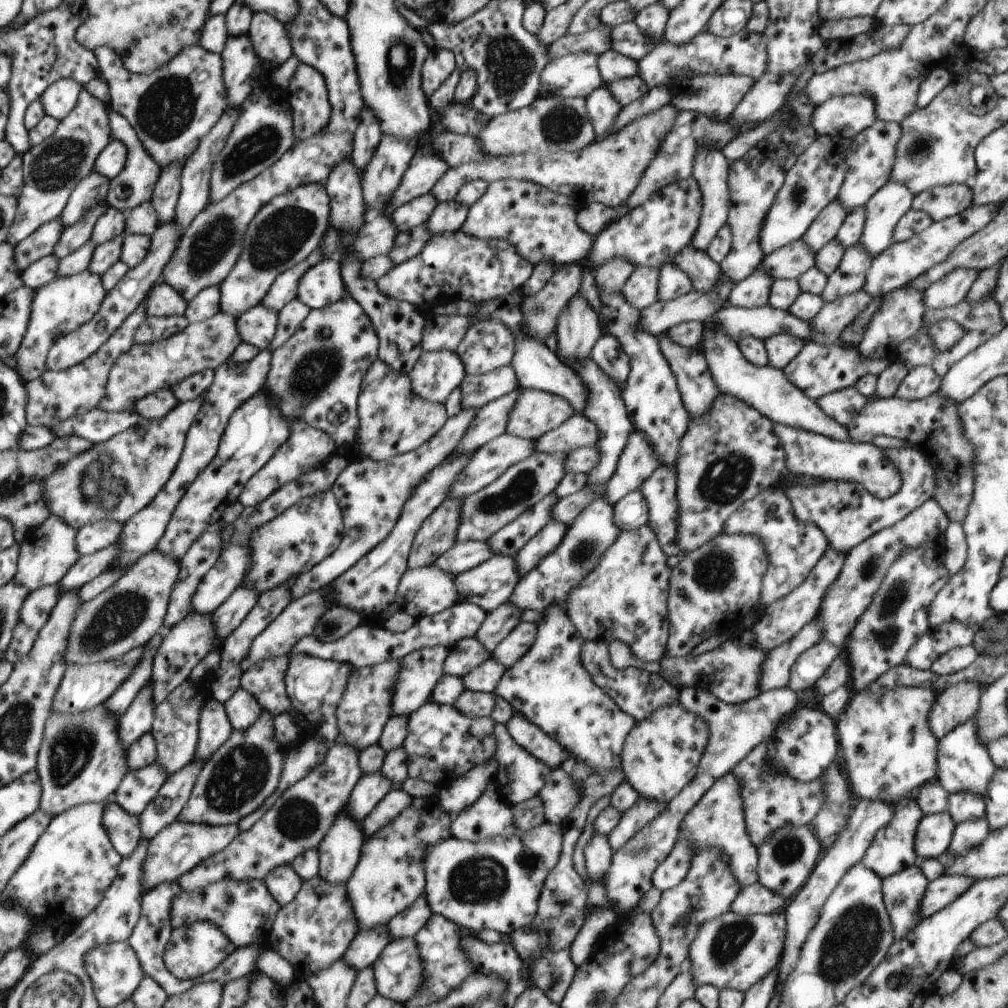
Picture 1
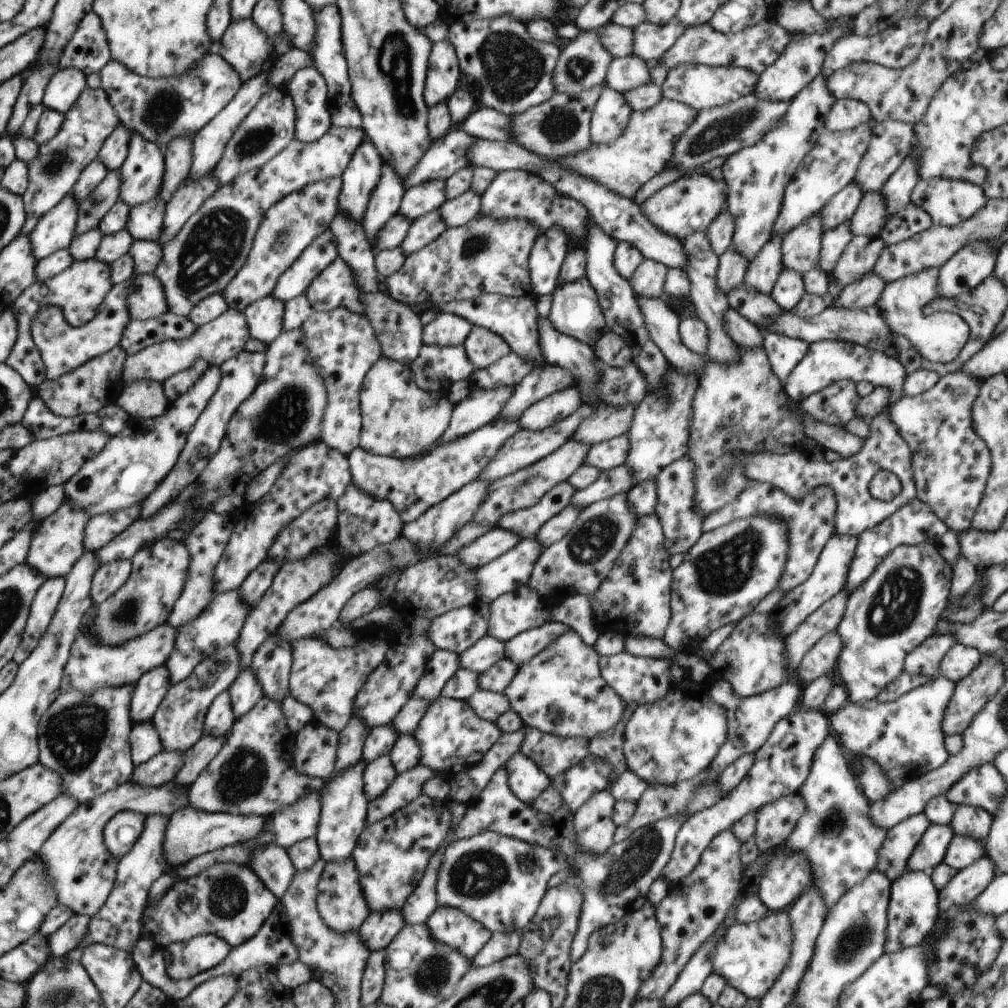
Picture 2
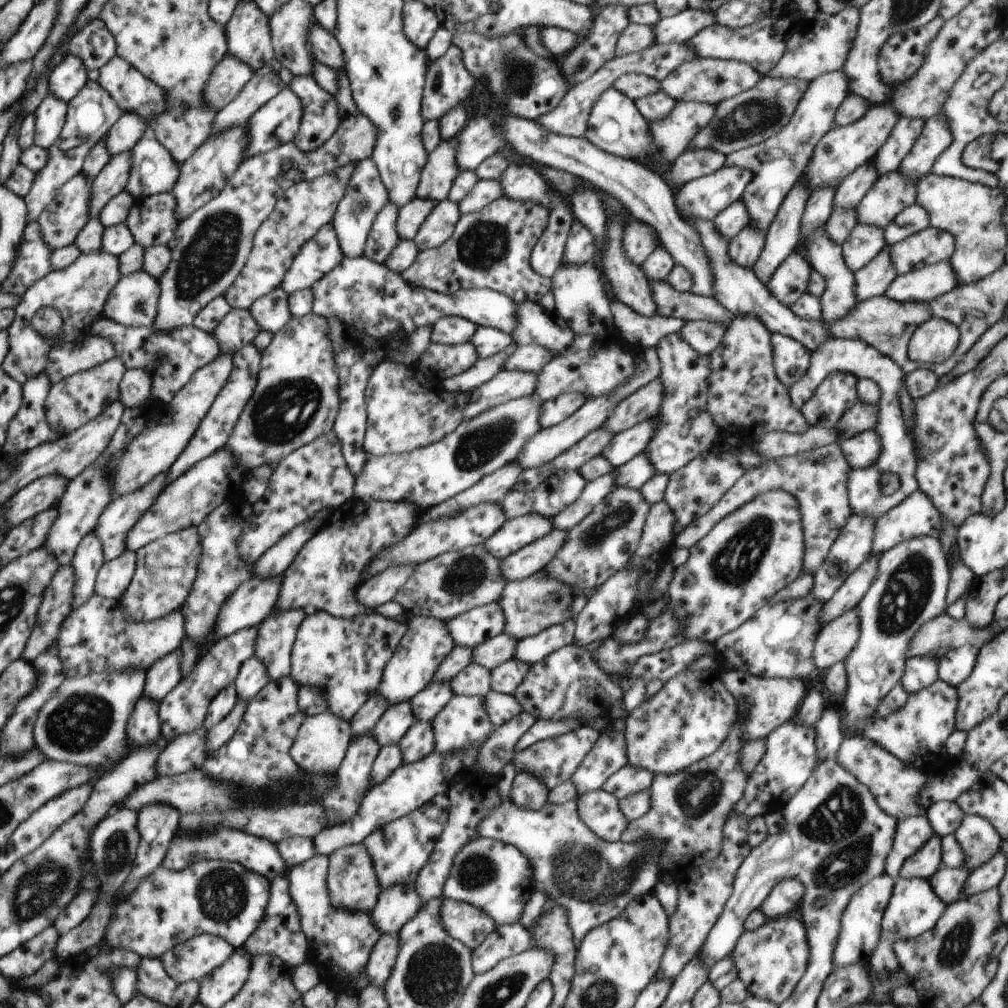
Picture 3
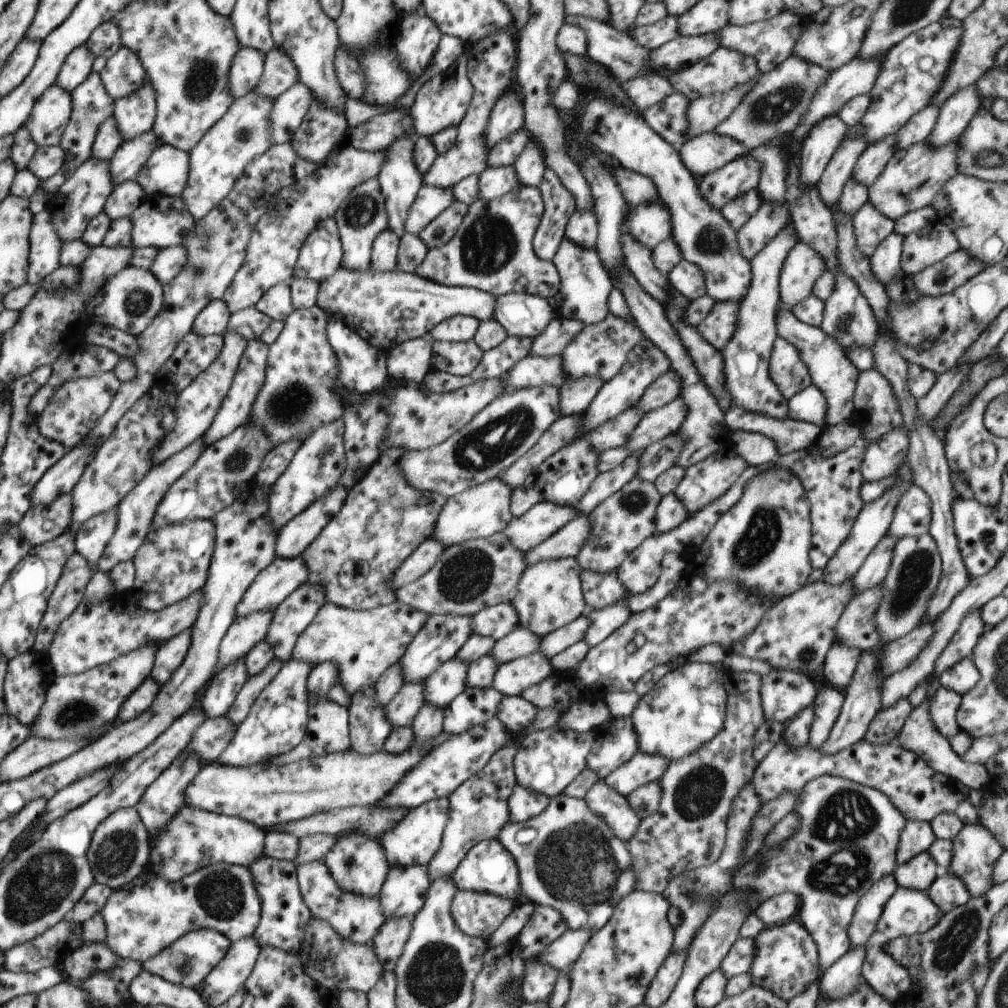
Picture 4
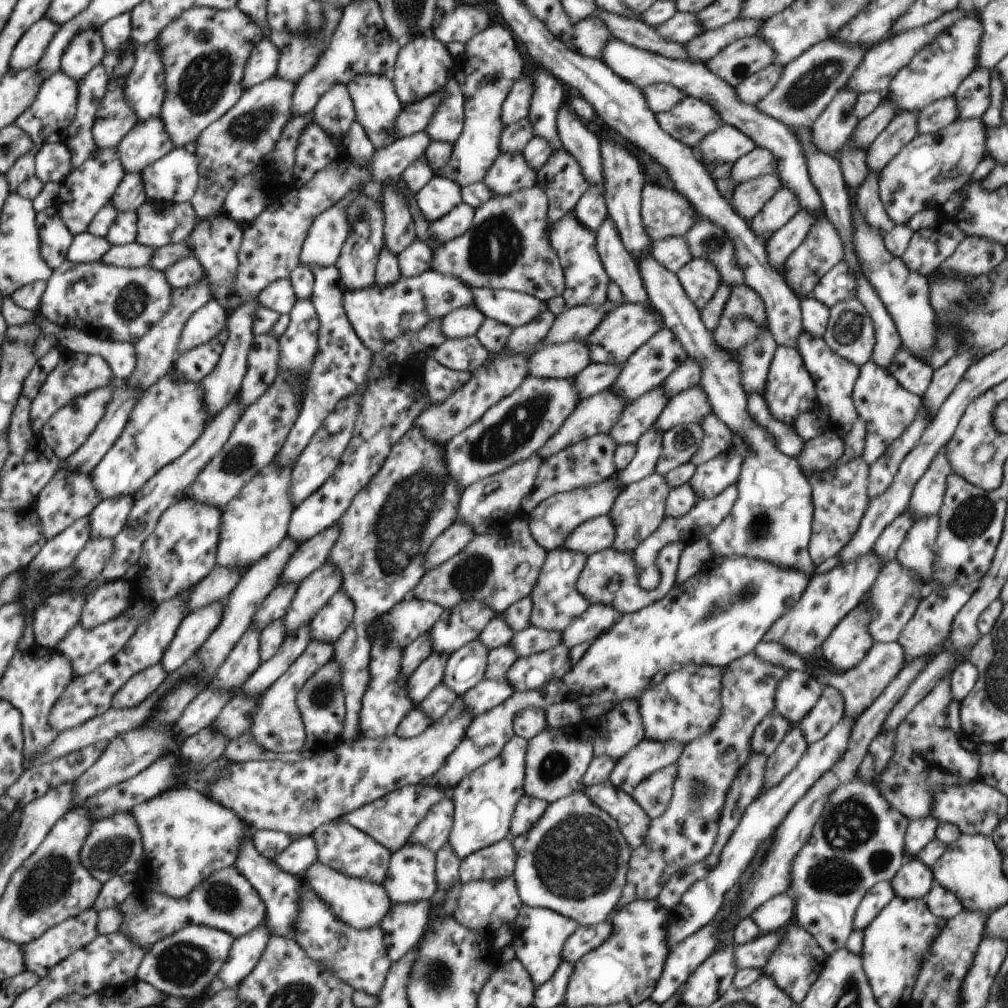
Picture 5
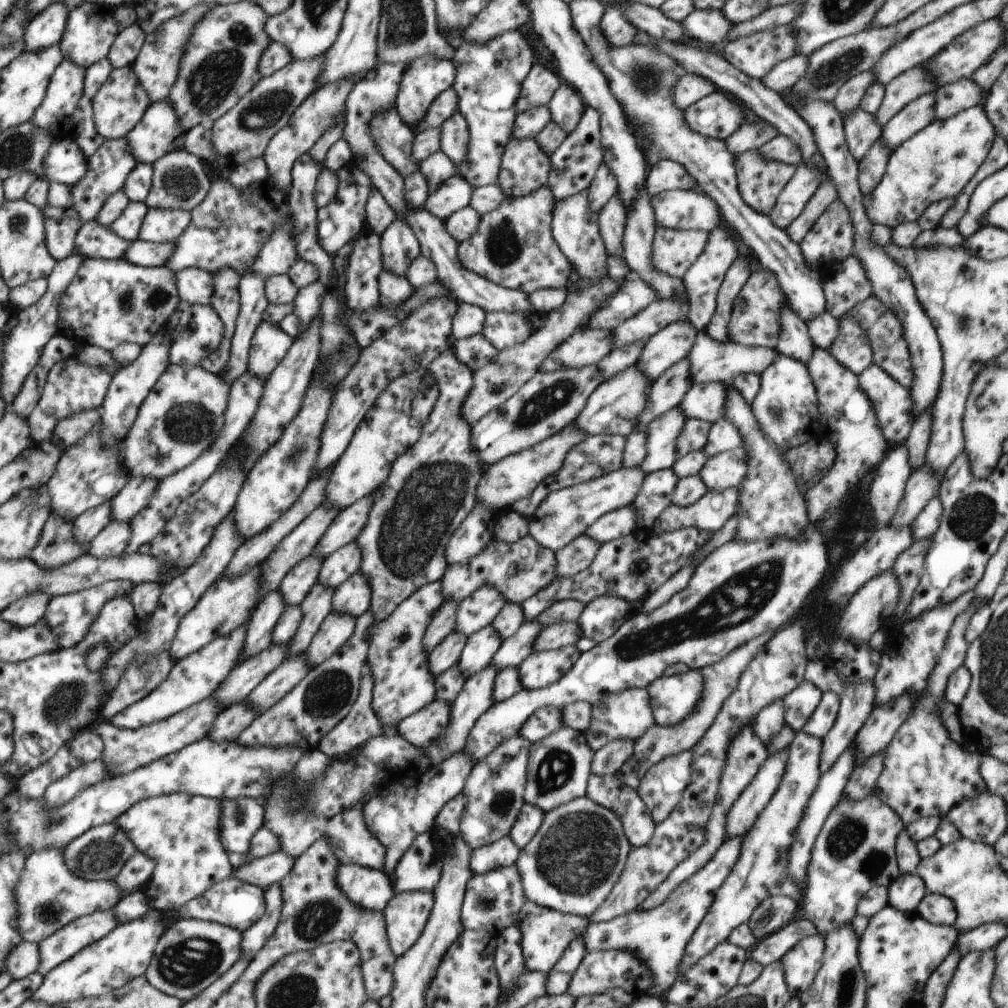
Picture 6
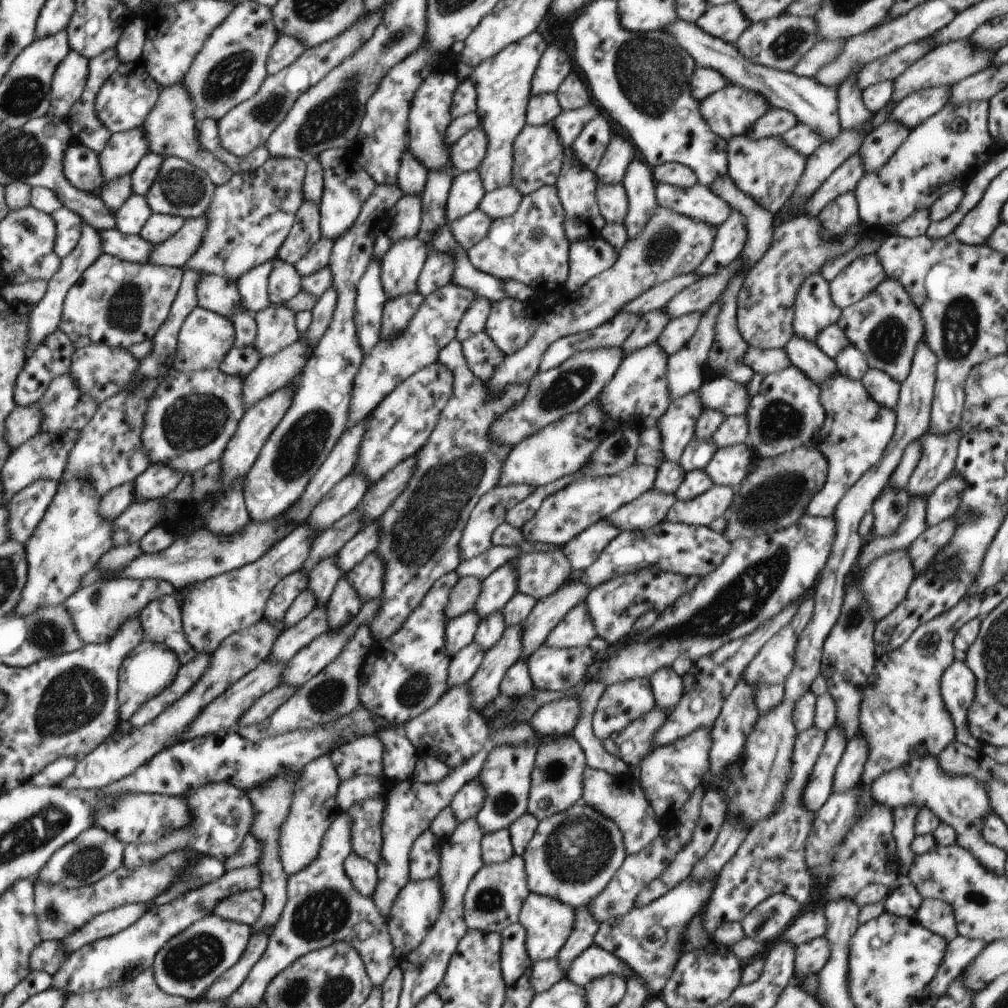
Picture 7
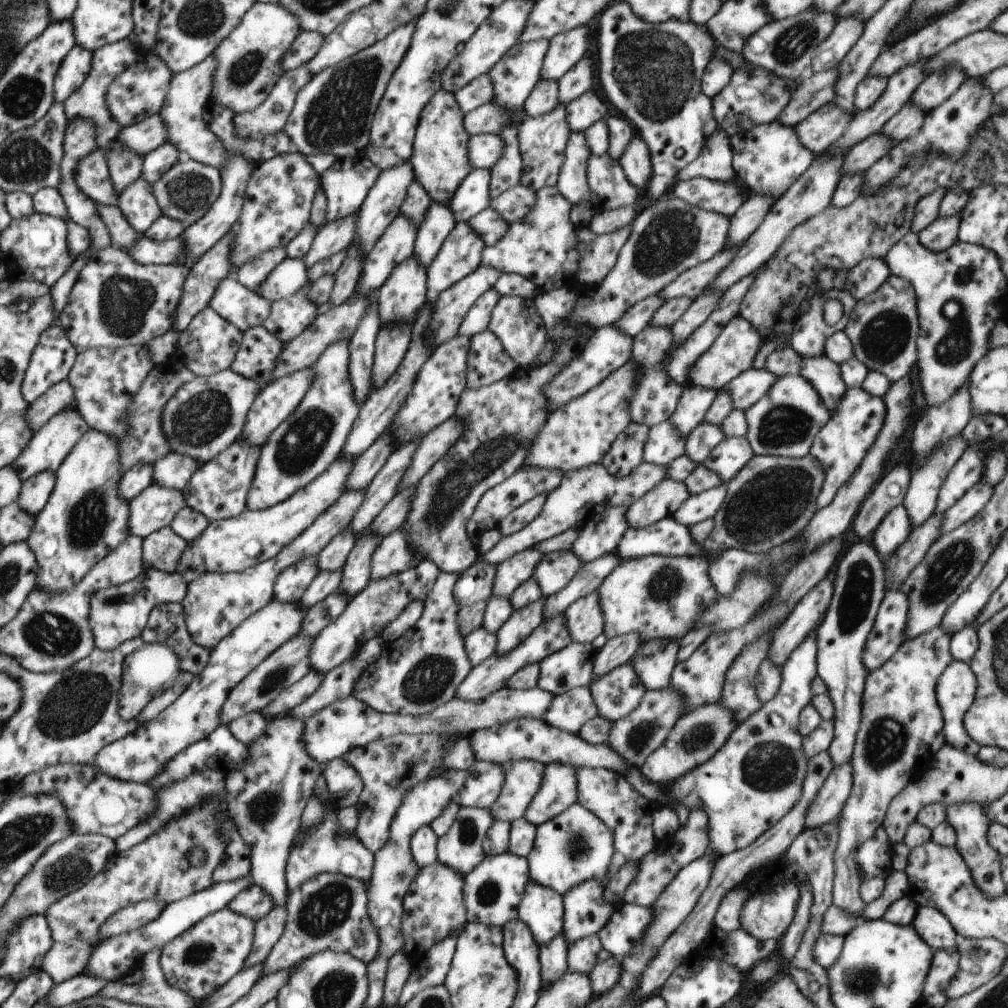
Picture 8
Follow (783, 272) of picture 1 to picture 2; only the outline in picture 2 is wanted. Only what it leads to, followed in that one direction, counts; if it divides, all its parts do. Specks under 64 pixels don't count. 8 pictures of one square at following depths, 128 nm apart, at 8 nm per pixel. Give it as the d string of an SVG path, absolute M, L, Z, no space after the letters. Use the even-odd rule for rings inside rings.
M814 212L814 216L804 218L798 226L794 227L782 242L782 264L788 270L794 270L798 274L804 274L819 266L820 249L822 240L822 216L820 212Z

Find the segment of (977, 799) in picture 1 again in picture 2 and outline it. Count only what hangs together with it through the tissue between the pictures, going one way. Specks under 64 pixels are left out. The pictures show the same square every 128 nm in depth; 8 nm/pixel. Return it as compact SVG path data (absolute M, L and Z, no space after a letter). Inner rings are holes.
M957 805L950 827L952 827L954 834L970 836L976 842L986 846L986 840L988 840L988 834L992 828L992 819L993 816L983 808Z

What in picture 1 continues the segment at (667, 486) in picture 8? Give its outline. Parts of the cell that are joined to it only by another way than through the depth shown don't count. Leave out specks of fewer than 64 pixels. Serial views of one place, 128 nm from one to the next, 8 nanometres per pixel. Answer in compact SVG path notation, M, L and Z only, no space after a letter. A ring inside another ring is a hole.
M492 555L486 562L456 575L456 592L460 603L480 606L492 612L509 600L520 582L516 556Z

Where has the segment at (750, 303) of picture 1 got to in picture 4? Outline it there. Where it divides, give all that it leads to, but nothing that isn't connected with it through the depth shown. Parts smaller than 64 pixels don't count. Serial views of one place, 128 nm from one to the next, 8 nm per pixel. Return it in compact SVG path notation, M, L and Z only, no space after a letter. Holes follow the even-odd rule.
M840 114L820 118L804 140L800 153L800 184L814 186L820 180L833 154L846 138L850 127L844 124Z

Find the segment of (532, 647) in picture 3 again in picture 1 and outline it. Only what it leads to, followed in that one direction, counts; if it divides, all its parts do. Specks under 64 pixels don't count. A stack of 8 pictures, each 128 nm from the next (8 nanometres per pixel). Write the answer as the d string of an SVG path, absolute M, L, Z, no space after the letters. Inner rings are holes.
M520 621L520 624L490 653L491 658L500 662L502 666L511 667L532 648L536 632L536 623Z

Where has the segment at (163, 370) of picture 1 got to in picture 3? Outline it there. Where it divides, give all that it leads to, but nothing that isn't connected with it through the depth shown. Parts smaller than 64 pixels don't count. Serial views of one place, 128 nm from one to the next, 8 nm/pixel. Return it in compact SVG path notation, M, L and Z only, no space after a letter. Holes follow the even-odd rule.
M230 309L216 330L212 332L216 342L220 344L222 354L234 354L255 341L260 334L260 324L252 318L248 309Z

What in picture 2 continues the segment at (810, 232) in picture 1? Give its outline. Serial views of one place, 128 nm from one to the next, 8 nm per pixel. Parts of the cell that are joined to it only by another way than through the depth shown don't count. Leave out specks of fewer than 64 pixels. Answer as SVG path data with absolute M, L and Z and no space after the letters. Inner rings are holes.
M850 182L846 188L842 188L830 198L822 207L822 231L834 230L836 226L849 222L860 204L863 192L856 182Z

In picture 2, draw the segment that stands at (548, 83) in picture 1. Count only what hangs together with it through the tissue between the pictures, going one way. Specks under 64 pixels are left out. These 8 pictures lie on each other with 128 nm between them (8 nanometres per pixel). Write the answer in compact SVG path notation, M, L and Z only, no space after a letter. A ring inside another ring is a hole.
M586 30L581 32L575 39L559 52L558 62L554 68L554 88L556 93L580 94L584 90L596 88L605 80L608 66L613 56L602 46L598 38L598 30Z

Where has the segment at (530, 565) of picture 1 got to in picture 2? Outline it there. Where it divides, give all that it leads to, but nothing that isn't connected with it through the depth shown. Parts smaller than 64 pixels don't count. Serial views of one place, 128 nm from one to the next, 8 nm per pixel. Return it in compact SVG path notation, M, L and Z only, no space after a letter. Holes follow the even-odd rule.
M569 504L562 512L559 512L556 516L552 516L535 534L538 544L542 548L547 549L551 544L562 540L570 532L570 528L574 526L574 522L580 516L580 512L582 512L580 508Z

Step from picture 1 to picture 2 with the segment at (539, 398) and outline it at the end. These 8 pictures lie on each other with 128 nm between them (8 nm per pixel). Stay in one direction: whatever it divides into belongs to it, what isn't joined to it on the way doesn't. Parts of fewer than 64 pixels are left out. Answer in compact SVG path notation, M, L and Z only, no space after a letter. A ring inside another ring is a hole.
M566 388L549 394L529 406L520 415L520 428L532 431L544 430L555 422L560 422L574 414L582 406L582 398L577 388Z

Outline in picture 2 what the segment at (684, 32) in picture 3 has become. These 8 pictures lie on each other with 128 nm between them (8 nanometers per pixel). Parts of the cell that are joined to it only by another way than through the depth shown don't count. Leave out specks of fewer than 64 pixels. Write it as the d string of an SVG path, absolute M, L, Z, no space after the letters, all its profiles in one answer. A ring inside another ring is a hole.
M674 17L660 24L646 21L633 30L634 55L651 63L662 58L676 44L676 40L686 32L686 26L682 26Z

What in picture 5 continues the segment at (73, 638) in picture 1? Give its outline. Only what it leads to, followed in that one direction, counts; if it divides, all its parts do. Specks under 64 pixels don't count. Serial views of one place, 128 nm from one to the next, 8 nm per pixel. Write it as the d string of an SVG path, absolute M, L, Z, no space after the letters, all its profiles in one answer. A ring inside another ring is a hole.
M184 498L167 509L155 532L144 542L139 560L144 595L158 602L174 598L198 585L218 564L222 511Z

